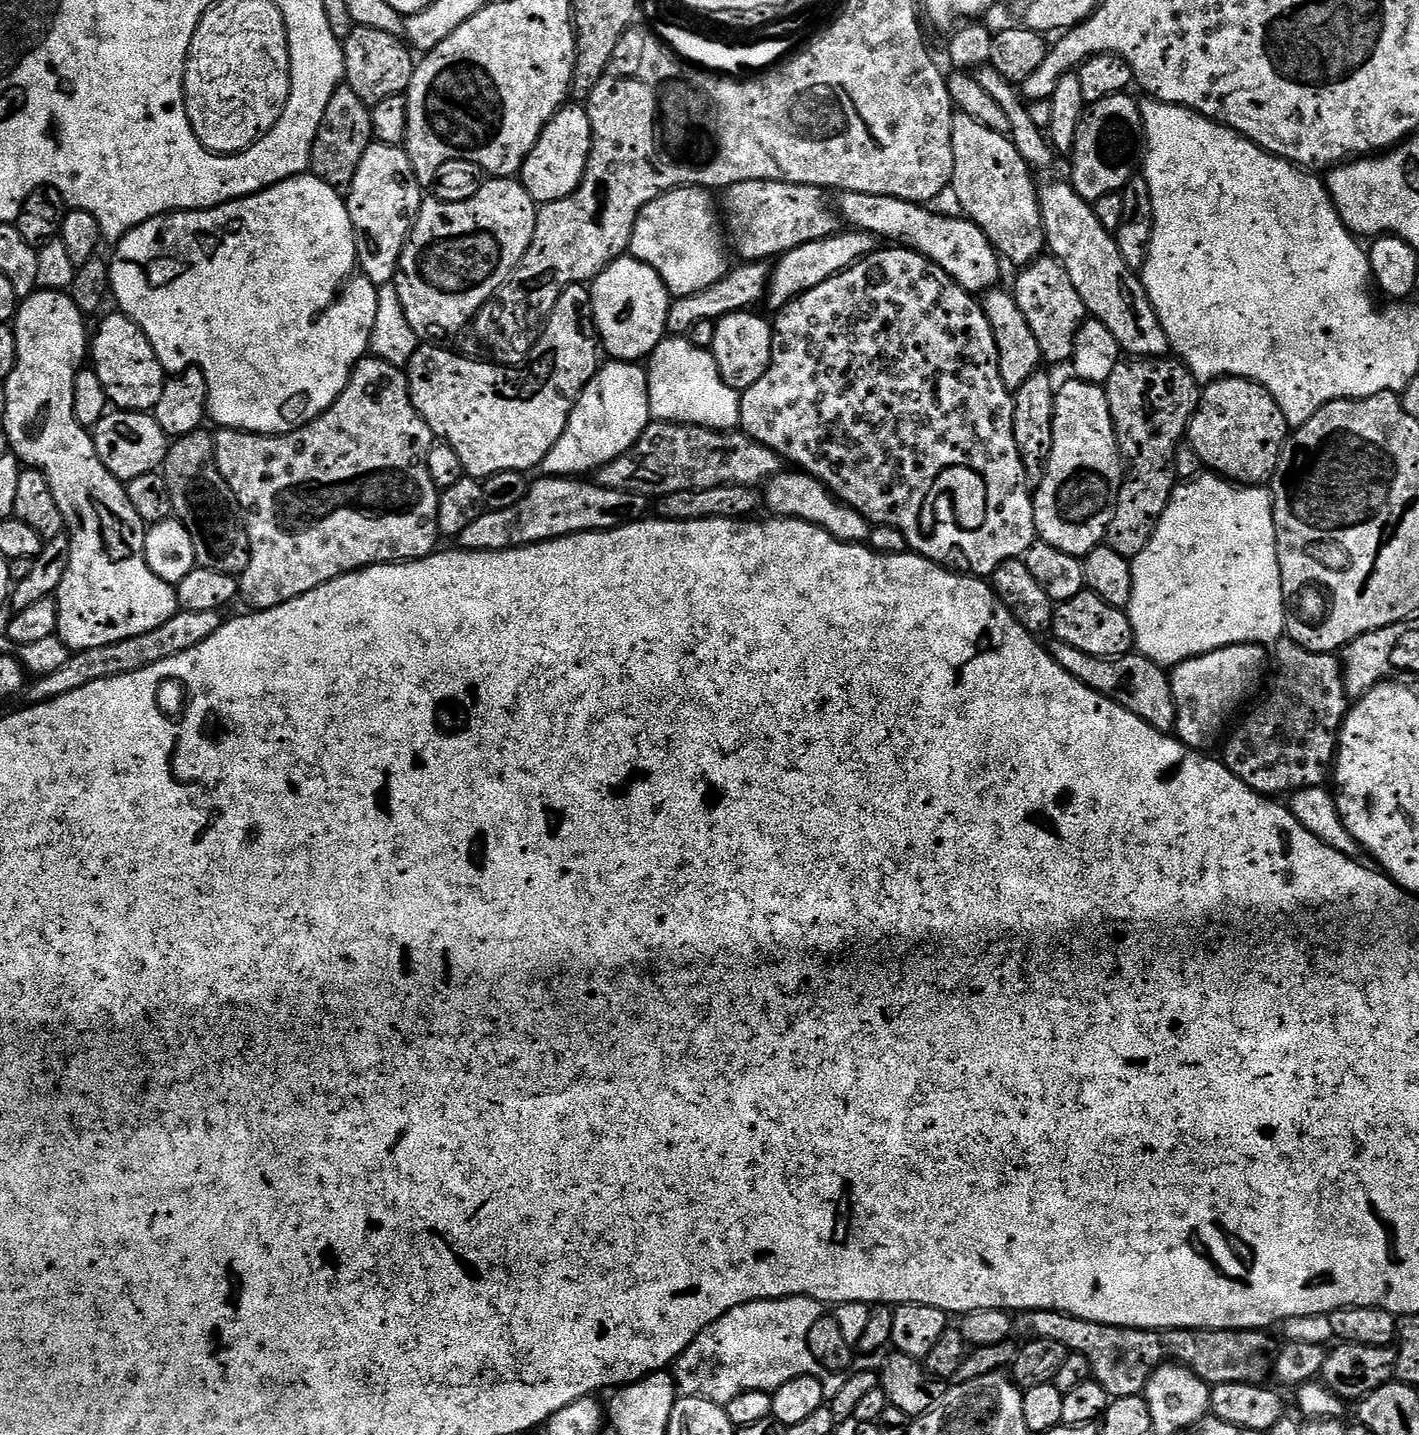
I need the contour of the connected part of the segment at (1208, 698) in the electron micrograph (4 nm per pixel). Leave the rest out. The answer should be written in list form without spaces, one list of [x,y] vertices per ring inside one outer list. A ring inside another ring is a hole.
[[[1235,644],[1207,652],[1201,656],[1195,656],[1171,669],[1172,693],[1176,703],[1175,735],[1187,748],[1208,750],[1208,747],[1219,738],[1224,723],[1243,706],[1244,699],[1247,696],[1254,695],[1260,687],[1262,687],[1261,689],[1265,687],[1266,676],[1264,680],[1264,671],[1267,668],[1269,671],[1270,656],[1264,652],[1267,651],[1259,644]]]

